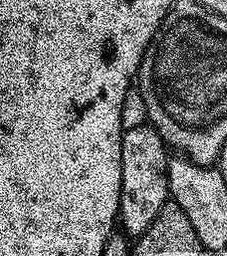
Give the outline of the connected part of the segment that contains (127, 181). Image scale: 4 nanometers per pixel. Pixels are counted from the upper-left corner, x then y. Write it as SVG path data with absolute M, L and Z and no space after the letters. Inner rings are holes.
M148 122L138 128L127 128L121 133L121 200L119 201L119 227L126 236L136 237L151 229L151 221L159 217L159 209L170 202L167 169L170 152L159 133Z

